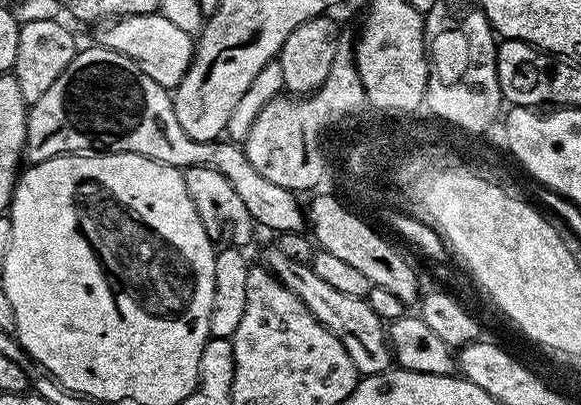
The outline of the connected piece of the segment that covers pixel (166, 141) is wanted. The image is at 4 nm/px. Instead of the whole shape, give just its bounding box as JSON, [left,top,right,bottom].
[25,54,308,234]

